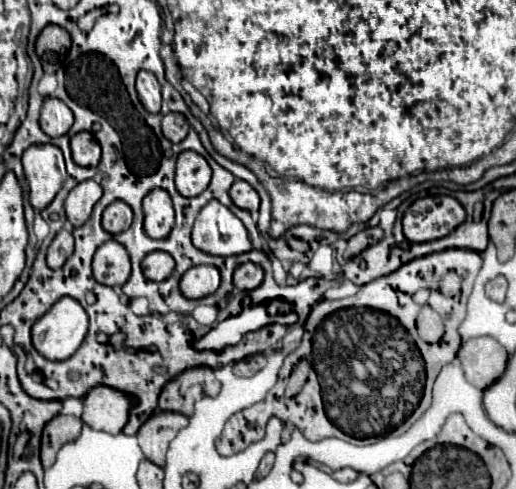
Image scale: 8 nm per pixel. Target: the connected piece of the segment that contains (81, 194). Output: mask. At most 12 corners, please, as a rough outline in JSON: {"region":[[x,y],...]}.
{"region":[[93,179],[79,183],[65,199],[71,225],[81,227],[101,199]]}

